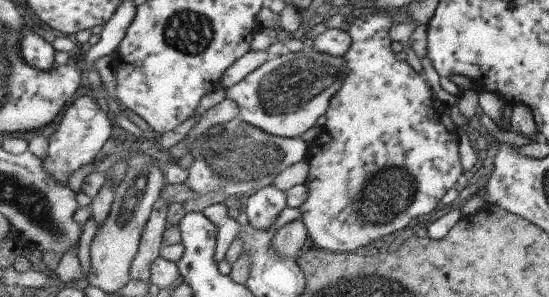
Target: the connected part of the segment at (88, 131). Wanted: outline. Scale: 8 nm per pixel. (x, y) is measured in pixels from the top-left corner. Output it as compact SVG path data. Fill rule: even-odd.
M92 94L80 96L66 110L61 121L60 128L49 140L49 153L43 158L46 170L64 186L70 186L70 180L76 172L80 172L86 166L92 166L94 158L100 158L100 152L106 148L106 142L112 138L114 126L112 113L107 109L104 101L94 98Z

